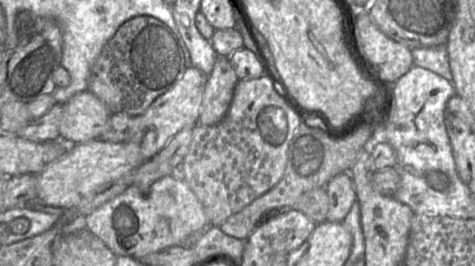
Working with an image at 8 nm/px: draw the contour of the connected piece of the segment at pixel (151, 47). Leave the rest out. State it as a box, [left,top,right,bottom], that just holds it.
[87,16,185,116]

